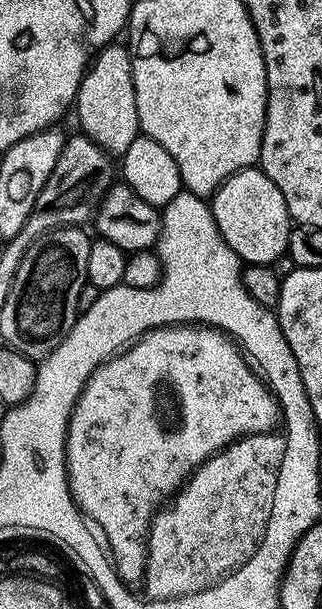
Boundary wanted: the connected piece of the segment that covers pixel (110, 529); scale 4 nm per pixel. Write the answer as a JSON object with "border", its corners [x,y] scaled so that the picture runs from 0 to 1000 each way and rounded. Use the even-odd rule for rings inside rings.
{"border":[[[509,537],[472,540],[469,545],[444,548],[429,560],[404,570],[379,575],[339,593],[320,594],[283,621],[270,624],[245,658],[220,678],[220,691],[208,696],[208,793],[214,808],[230,816],[252,841],[298,854],[314,862],[335,887],[345,921],[351,928],[382,939],[394,954],[419,954],[432,947],[432,933],[457,928],[457,874],[469,869],[469,851],[494,841],[500,828],[537,816],[559,798],[602,775],[602,770],[649,752],[680,744],[702,731],[717,731],[745,718],[767,718],[780,711],[839,711],[857,703],[870,690],[866,665],[842,640],[811,624],[807,614],[789,604],[767,603],[758,612],[742,612],[761,599],[761,586],[739,567],[699,547],[652,537]]]}

